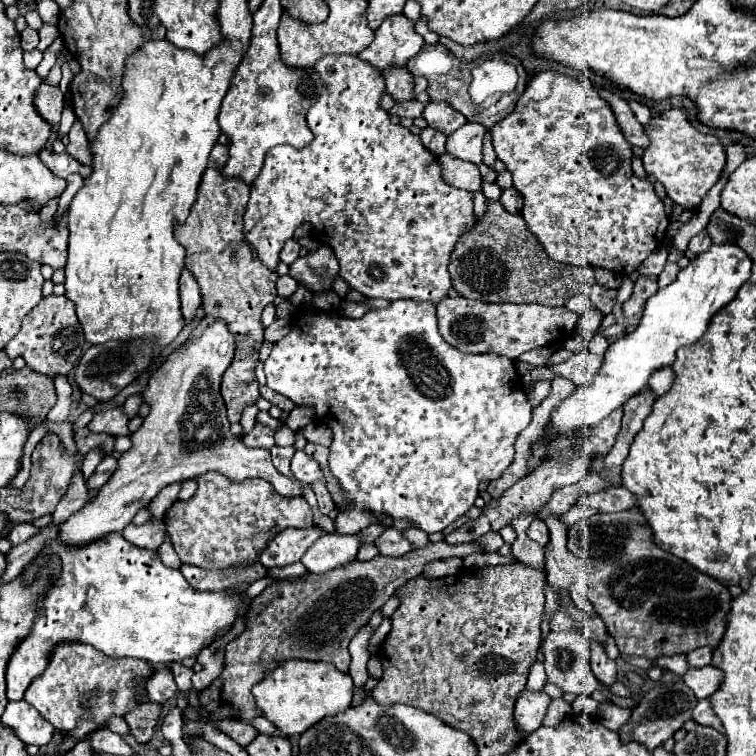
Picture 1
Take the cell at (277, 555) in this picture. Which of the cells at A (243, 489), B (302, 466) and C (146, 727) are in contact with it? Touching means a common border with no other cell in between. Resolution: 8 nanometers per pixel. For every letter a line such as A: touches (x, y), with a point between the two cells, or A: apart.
A: touches (279, 533)
B: apart
C: apart

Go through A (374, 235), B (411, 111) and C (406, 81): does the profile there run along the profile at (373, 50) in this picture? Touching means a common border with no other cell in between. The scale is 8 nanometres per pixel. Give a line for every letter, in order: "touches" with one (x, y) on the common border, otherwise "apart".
A: touches (369, 65)
B: apart
C: touches (394, 67)

